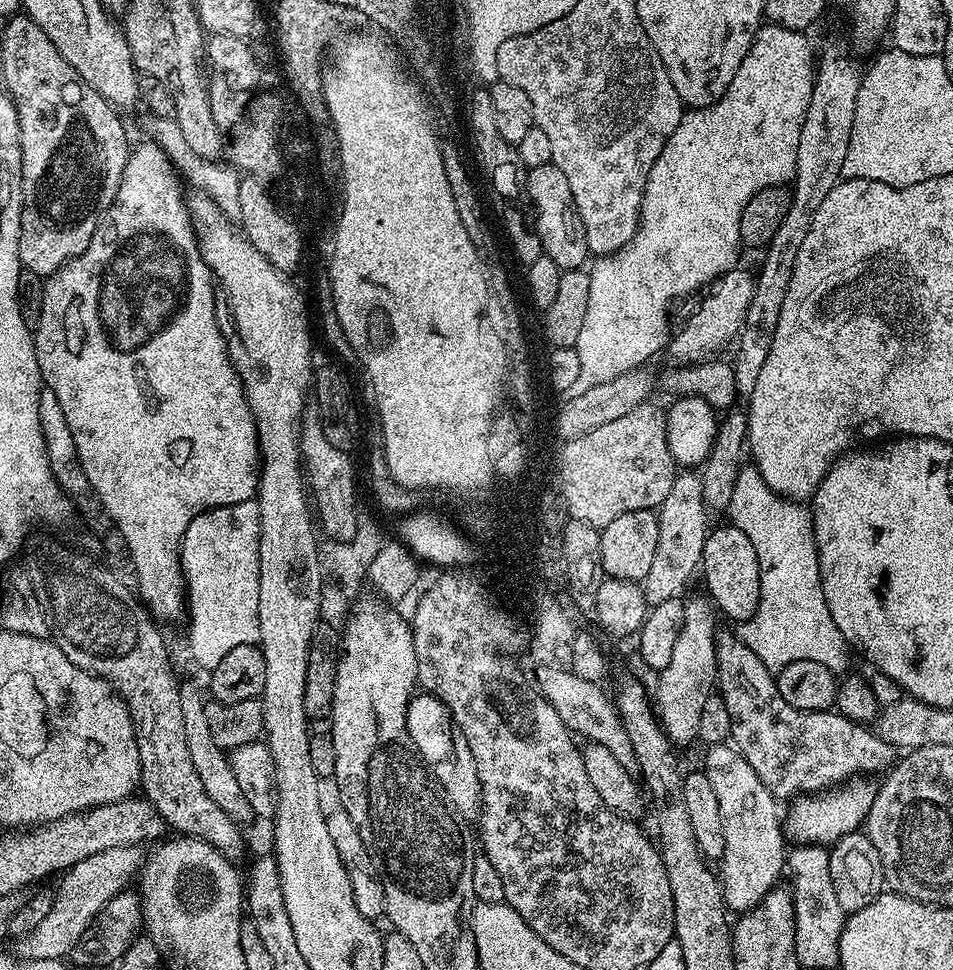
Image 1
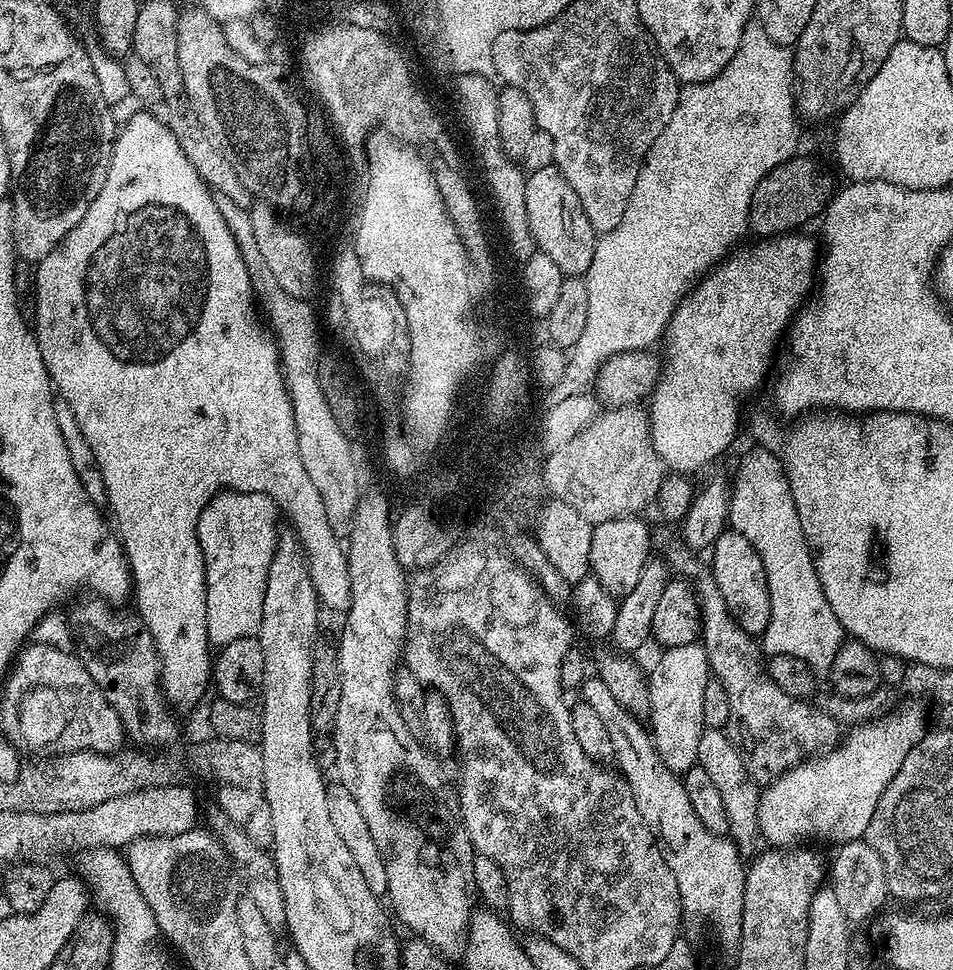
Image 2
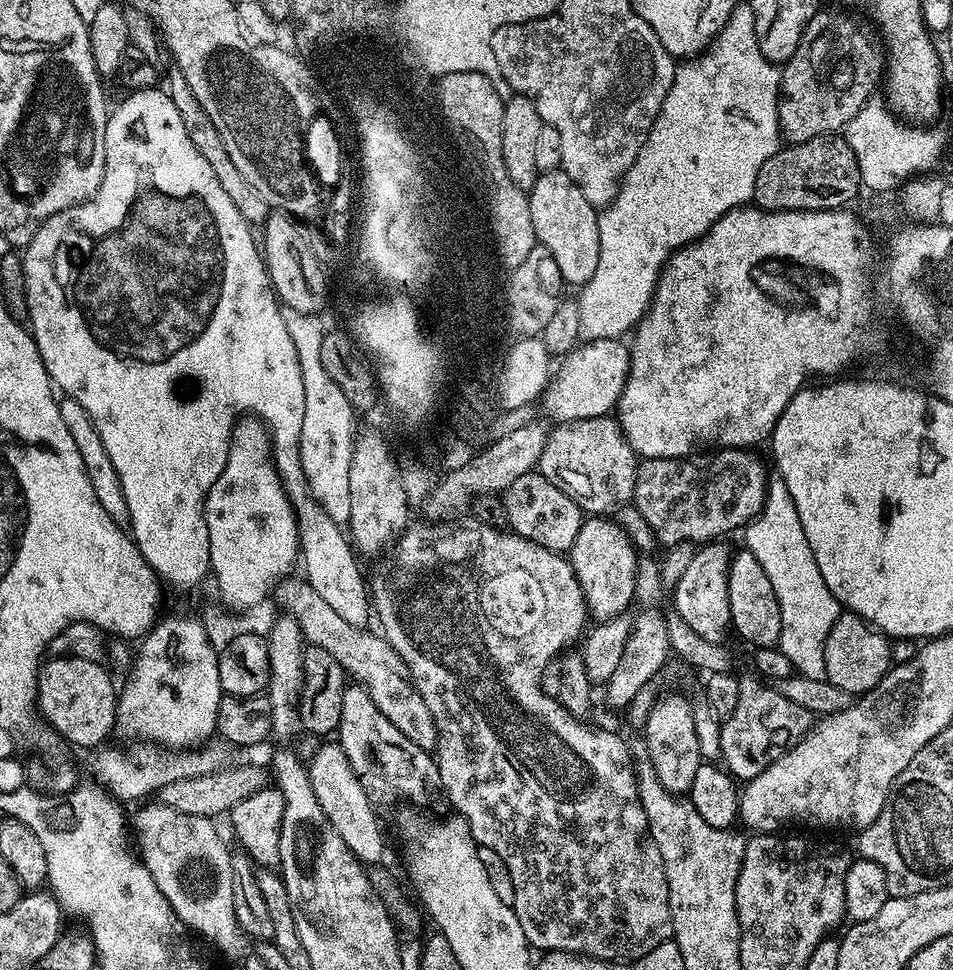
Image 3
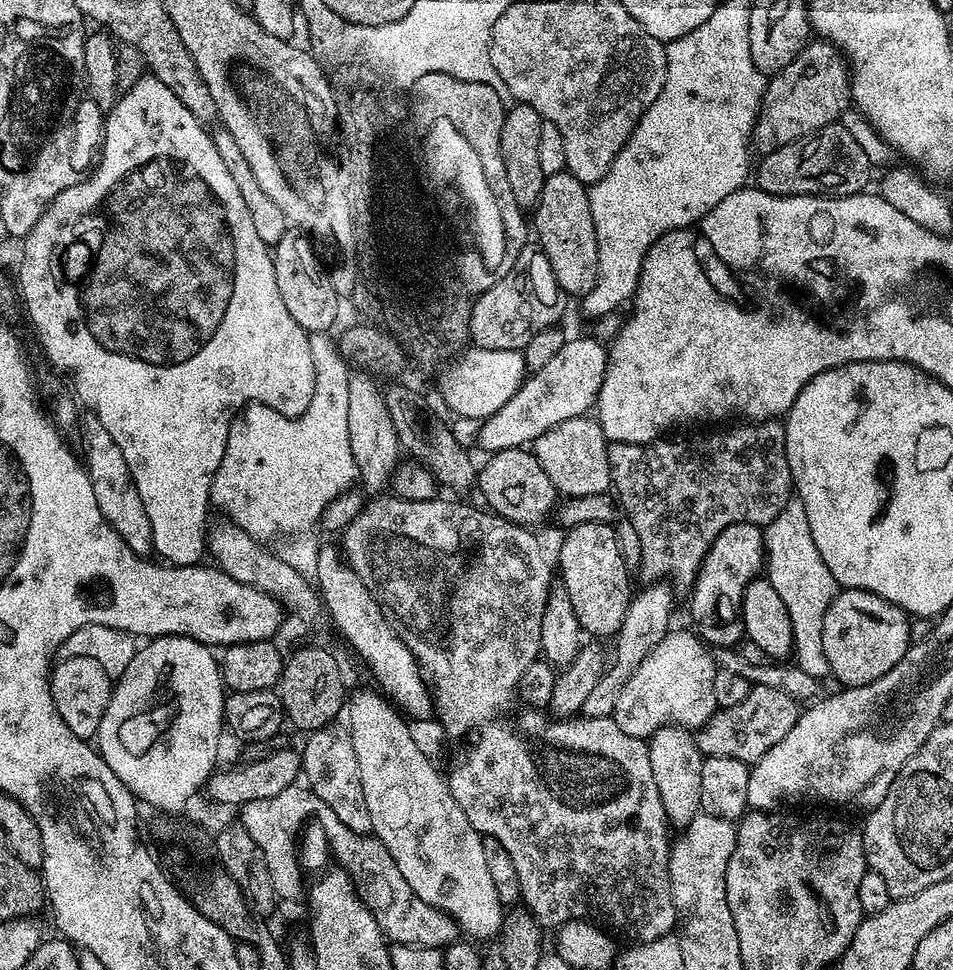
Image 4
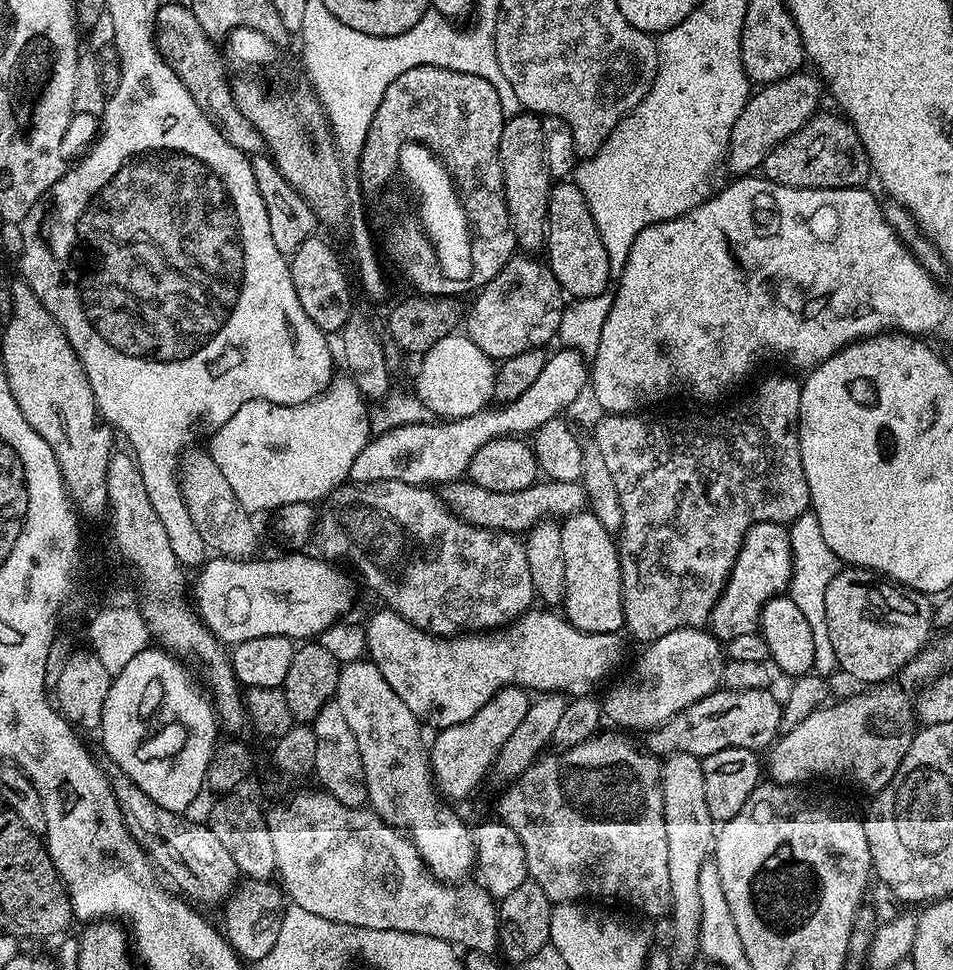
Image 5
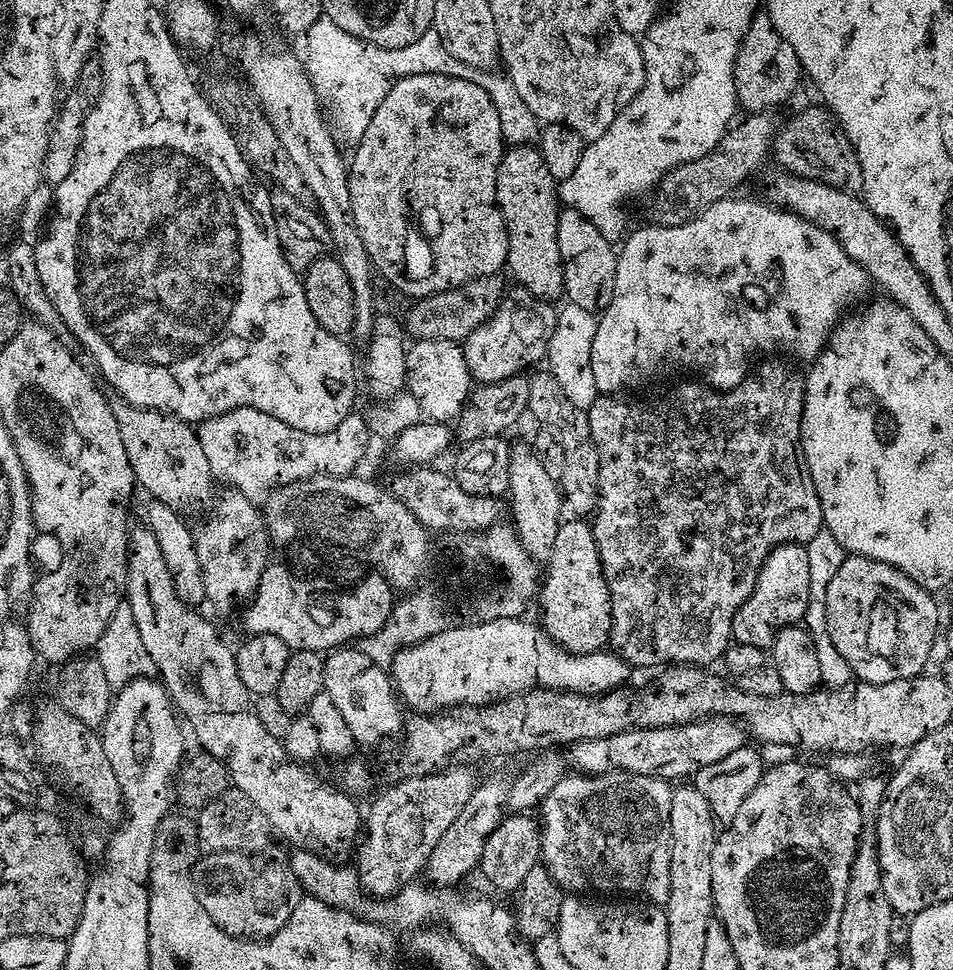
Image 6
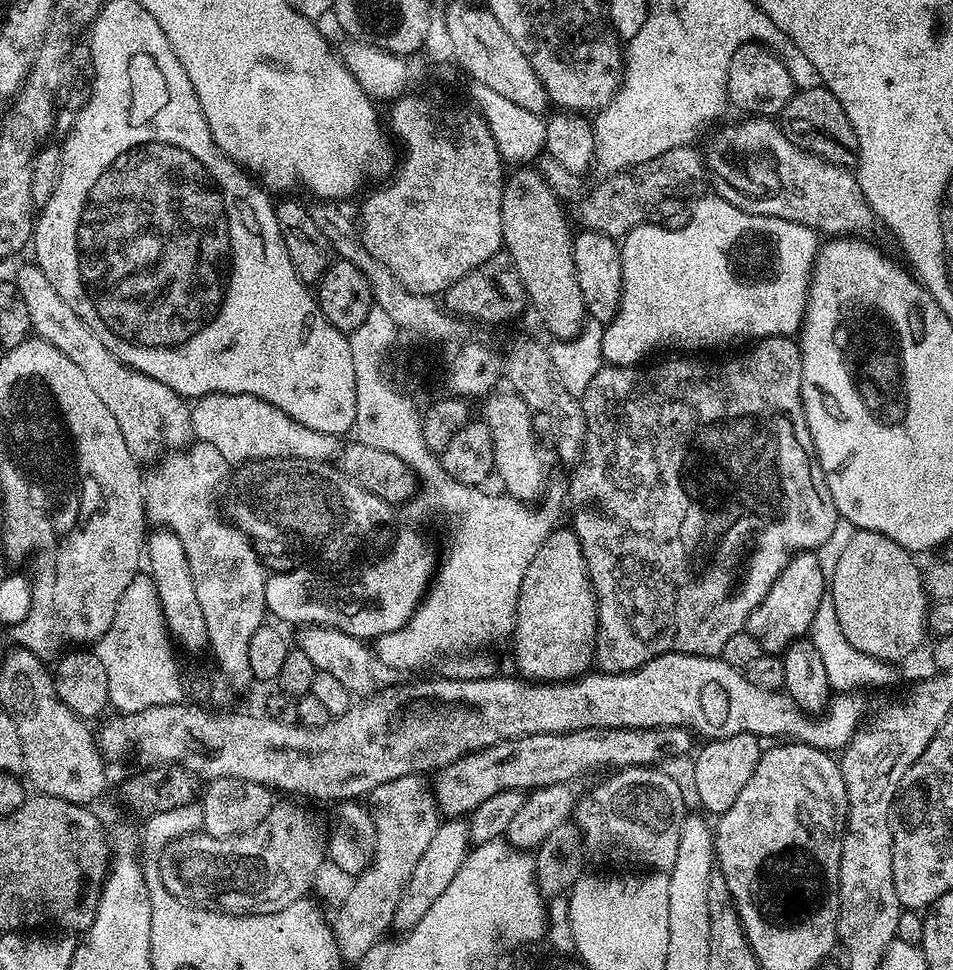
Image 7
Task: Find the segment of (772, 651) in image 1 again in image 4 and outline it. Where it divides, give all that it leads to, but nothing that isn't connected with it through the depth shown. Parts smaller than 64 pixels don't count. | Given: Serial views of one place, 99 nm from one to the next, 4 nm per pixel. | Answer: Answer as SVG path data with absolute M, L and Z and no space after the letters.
M790 499L784 509L763 529L766 578L778 590L778 595L790 614L790 626L794 626L792 653L794 663L806 674L819 678L832 676L830 662L826 662L826 650L822 650L822 622L826 622L826 610L836 597L838 585L830 566L822 562L818 546L810 535L810 521L806 519L806 506L798 499Z

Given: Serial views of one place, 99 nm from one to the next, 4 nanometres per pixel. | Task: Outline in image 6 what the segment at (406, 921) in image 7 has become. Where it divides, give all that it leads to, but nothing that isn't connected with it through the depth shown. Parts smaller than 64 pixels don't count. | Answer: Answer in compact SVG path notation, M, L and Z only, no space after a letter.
M492 776L489 780L481 779L477 783L474 794L470 794L470 802L466 802L462 809L462 814L458 814L458 818L450 822L446 834L438 838L438 846L430 850L430 858L426 865L426 880L429 885L448 890L456 886L459 880L466 879L472 871L475 873L479 869L486 838L490 838L492 831L506 815L505 804L511 786L511 779L503 780L500 776Z

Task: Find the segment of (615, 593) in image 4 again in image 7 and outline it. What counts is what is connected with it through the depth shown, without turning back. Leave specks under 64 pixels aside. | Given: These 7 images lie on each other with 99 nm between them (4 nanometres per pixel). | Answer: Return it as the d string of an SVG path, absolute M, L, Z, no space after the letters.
M557 527L546 538L546 542L542 542L542 546L538 546L538 554L534 554L534 558L530 561L530 566L526 566L526 578L522 578L522 590L518 594L518 610L516 611L516 625L512 627L510 633L510 641L512 640L512 660L516 663L516 668L521 677L525 681L535 682L537 684L559 684L569 680L577 679L589 671L593 667L594 657L596 655L596 595L592 592L592 583L588 577L586 570L586 562L582 554L582 546L578 542L576 533L571 527Z

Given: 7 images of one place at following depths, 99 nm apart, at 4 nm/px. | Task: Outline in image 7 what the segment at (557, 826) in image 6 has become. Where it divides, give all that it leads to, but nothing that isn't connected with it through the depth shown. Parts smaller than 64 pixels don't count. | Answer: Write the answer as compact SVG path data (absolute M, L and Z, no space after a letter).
M649 766L646 768L625 768L611 773L609 780L604 780L601 784L593 786L589 792L585 791L580 799L576 801L576 810L574 813L574 824L582 837L582 845L585 853L592 856L600 864L625 864L628 870L670 870L674 866L674 854L678 854L678 838L680 837L680 827L686 815L684 809L684 796L680 793L680 788L676 785L676 780L666 773L660 772L659 767Z

